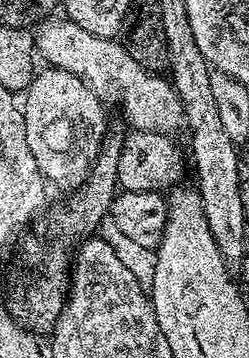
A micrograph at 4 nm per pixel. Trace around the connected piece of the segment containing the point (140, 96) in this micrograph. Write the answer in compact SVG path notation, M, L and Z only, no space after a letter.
M57 17L40 20L31 31L34 48L42 56L45 54L44 62L48 66L75 73L75 77L82 79L101 98L102 104L118 103L121 106L120 118L132 130L154 131L160 135L172 136L173 131L185 127L183 101L164 74L145 71L139 61L135 61L135 57L127 53L124 42L95 37L95 33L79 29L79 25L75 25L67 17L53 18Z

